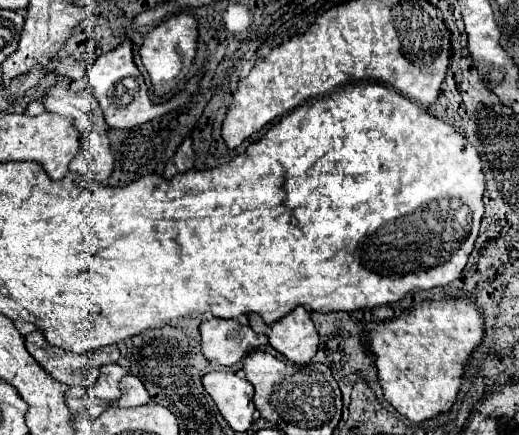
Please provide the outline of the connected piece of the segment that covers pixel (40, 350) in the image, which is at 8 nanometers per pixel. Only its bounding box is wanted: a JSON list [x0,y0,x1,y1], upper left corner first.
[26,330,114,388]

